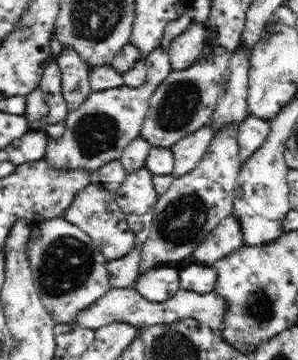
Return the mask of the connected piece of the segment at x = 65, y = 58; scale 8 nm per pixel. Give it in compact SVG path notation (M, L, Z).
M62 47L55 57L60 68L62 98L66 100L68 113L74 111L92 93L89 84L90 65L80 57L73 47Z

